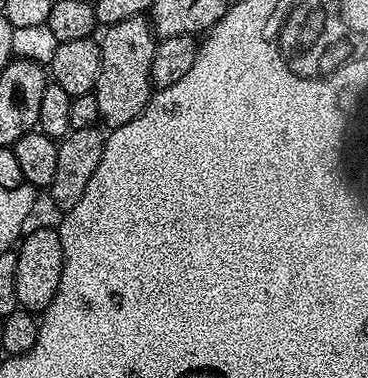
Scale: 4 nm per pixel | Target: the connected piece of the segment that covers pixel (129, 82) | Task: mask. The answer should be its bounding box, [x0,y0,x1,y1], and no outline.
[93,16,156,129]

